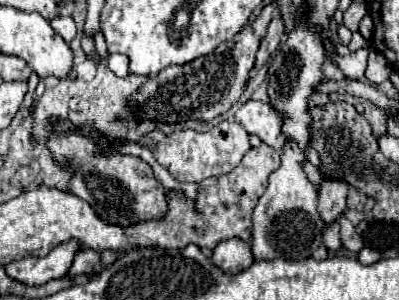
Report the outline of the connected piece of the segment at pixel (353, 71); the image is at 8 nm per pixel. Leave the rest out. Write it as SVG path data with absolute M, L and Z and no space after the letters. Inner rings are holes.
M331 41L331 53L327 53L327 57L343 71L347 79L363 79L367 67L367 55L369 55L369 47L363 47L355 53L349 53L349 57L339 57L333 41Z

